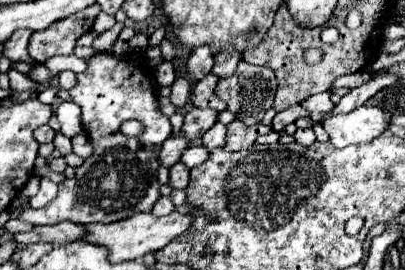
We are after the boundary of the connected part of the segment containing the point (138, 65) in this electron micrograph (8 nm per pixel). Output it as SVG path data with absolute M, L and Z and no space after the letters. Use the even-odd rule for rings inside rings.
M110 51L94 53L90 59L86 59L88 69L78 75L78 83L70 89L70 99L80 105L82 109L82 125L88 133L94 153L84 159L80 167L76 167L76 175L72 179L64 179L58 185L58 197L50 201L42 209L22 209L20 219L34 223L34 225L54 225L62 221L74 221L74 223L114 223L126 217L132 217L136 213L152 211L154 203L160 199L160 183L156 177L156 171L160 167L160 149L162 143L172 135L172 123L170 119L160 111L158 107L158 95L156 95L156 83L152 77L152 69L146 65L146 59L134 51L128 55L116 55ZM126 119L138 119L144 123L144 133L140 137L124 137L120 133L120 123Z

